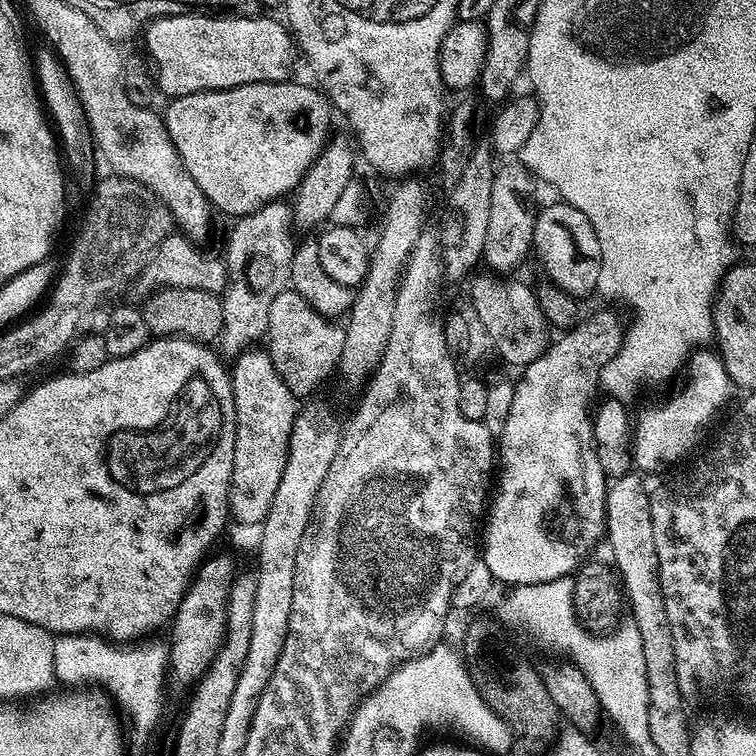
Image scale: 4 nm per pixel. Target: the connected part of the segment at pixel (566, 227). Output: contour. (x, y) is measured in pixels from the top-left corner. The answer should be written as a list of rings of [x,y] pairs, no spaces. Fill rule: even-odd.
[[[567,203],[543,206],[535,213],[532,247],[534,256],[540,259],[549,281],[561,292],[569,292],[577,298],[593,295],[598,286],[598,274],[602,271],[602,250],[598,246],[598,234],[590,226],[590,218],[582,210],[574,210]]]

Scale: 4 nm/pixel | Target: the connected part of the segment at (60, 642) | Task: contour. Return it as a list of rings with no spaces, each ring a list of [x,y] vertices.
[[[92,634],[57,635],[53,641],[52,656],[55,677],[64,681],[68,686],[76,682],[88,680],[96,682],[106,692],[112,688],[126,688],[124,698],[117,702],[124,702],[130,708],[138,708],[138,714],[152,716],[156,710],[156,692],[164,688],[166,680],[166,658],[163,651],[154,646],[136,648],[140,646],[122,646],[107,642]]]

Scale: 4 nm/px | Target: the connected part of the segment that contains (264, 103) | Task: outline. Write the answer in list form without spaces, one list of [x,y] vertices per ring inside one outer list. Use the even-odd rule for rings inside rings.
[[[288,80],[282,82],[254,82],[253,84],[222,90],[221,92],[199,92],[189,96],[177,96],[169,103],[172,105],[168,109],[163,109],[162,119],[164,125],[178,150],[178,154],[182,158],[182,162],[186,166],[186,170],[190,170],[190,178],[194,178],[194,182],[198,182],[202,194],[206,194],[208,203],[212,205],[217,213],[225,212],[226,215],[232,216],[231,218],[239,218],[251,212],[257,212],[259,208],[267,204],[279,201],[284,198],[287,192],[288,195],[295,193],[301,178],[307,174],[310,166],[319,158],[320,152],[328,143],[330,139],[328,131],[332,128],[332,116],[334,117],[334,109],[328,103],[328,97],[320,91],[319,87],[313,86],[311,83],[309,83],[310,85],[292,83]]]

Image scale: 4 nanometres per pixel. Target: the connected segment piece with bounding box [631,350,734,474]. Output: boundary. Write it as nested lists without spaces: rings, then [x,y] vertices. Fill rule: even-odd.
[[[700,350],[692,354],[686,365],[688,381],[677,396],[642,413],[640,421],[635,421],[631,451],[635,467],[641,473],[656,472],[663,464],[679,465],[701,443],[700,431],[715,418],[716,411],[734,393],[734,385],[726,374],[724,363],[715,351],[708,351],[712,350]]]

